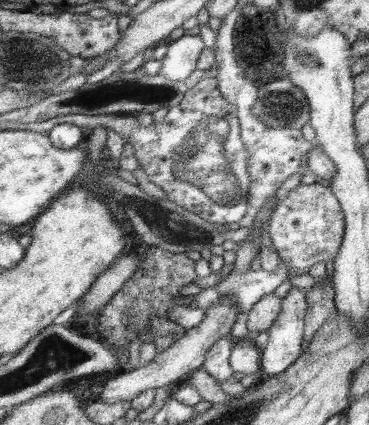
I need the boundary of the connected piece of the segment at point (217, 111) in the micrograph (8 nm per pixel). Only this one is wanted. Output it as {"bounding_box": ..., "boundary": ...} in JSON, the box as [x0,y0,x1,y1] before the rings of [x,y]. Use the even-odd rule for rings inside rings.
{"bounding_box":[108,76,252,225],"boundary":[[[204,76],[186,92],[180,103],[169,109],[164,120],[144,127],[137,125],[137,116],[133,113],[116,115],[108,125],[116,129],[124,141],[130,141],[139,167],[145,170],[149,181],[164,191],[168,201],[187,208],[210,223],[227,225],[239,223],[245,217],[248,191],[252,185],[252,176],[248,173],[248,151],[240,137],[242,131],[236,114],[236,106],[226,101],[220,93],[218,80]]]}

